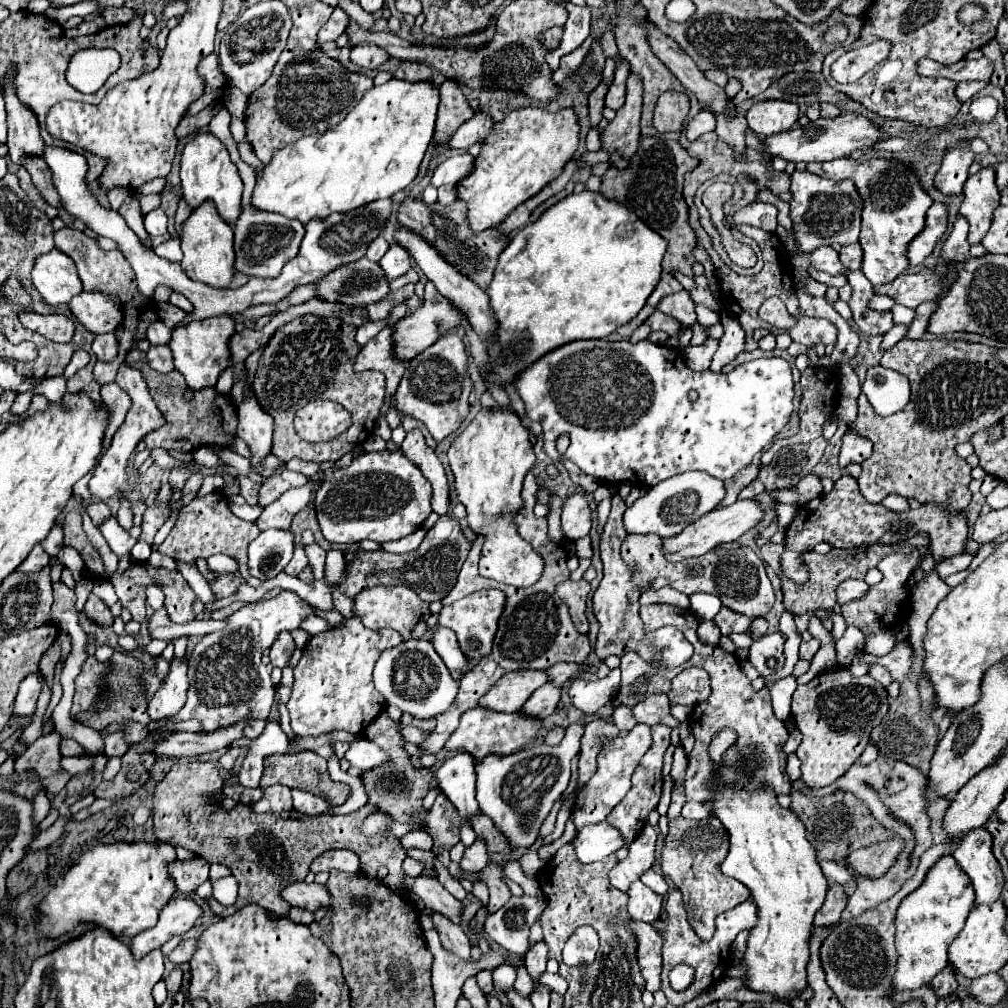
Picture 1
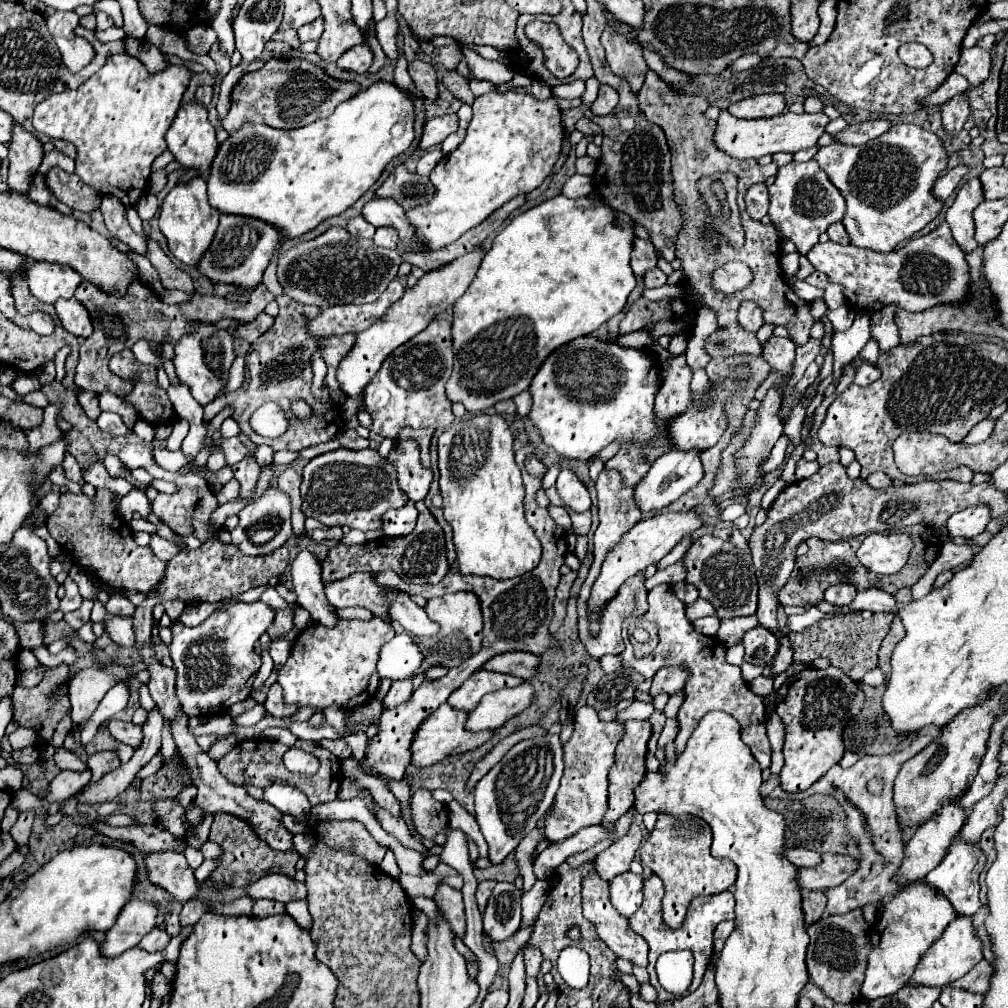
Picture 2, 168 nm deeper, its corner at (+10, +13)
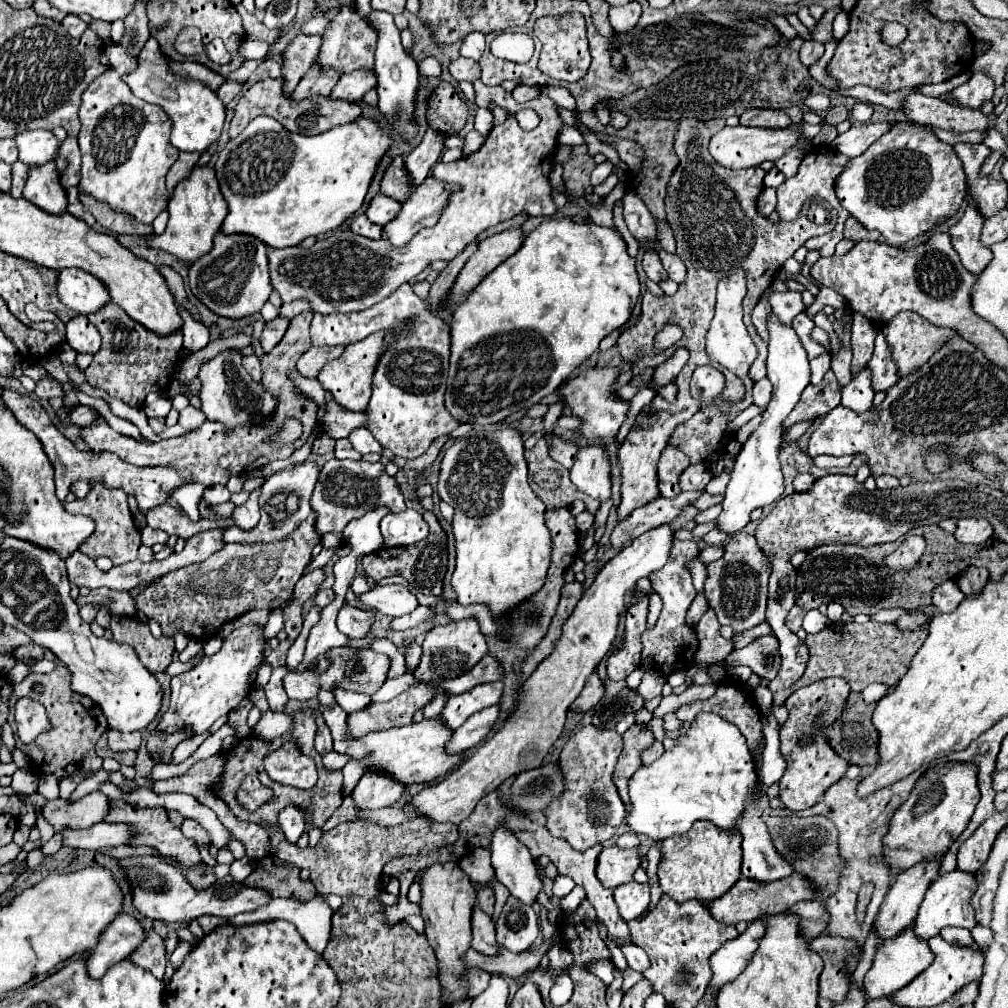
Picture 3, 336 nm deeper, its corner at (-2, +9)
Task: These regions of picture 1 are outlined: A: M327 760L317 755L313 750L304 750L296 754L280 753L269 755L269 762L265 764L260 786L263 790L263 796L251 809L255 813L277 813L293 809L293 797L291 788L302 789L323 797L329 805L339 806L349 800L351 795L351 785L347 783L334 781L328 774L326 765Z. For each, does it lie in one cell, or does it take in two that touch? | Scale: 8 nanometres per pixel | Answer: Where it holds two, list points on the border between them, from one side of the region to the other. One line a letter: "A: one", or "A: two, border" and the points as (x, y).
A: two, border (290, 788), (287, 785), (277, 783), (265, 786), (262, 789)

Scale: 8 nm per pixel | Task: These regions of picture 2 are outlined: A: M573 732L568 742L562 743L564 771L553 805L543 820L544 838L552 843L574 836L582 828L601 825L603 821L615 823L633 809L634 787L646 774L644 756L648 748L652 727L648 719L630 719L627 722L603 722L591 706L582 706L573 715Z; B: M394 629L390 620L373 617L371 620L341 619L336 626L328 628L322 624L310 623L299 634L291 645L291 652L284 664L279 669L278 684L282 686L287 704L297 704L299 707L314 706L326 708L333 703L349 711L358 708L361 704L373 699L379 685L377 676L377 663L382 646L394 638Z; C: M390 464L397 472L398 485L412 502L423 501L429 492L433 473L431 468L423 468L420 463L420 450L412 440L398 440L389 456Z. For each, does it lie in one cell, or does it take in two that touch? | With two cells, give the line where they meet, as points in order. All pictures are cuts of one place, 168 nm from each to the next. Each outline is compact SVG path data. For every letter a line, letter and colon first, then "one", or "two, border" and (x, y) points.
A: two, border (623, 723), (623, 732), (607, 773), (608, 796), (604, 820)
B: one
C: one

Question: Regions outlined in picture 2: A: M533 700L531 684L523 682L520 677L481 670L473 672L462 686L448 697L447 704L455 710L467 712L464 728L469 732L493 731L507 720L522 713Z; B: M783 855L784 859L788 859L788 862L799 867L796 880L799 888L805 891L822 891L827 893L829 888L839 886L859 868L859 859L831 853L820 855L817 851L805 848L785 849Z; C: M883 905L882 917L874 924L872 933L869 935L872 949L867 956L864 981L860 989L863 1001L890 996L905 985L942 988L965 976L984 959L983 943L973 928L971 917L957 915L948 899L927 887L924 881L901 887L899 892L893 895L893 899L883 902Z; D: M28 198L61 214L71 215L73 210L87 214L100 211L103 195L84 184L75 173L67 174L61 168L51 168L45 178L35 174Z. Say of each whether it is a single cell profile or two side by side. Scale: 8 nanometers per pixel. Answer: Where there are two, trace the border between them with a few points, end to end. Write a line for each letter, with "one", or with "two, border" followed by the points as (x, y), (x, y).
A: two, border (523, 682), (487, 693), (467, 712)
B: two, border (821, 855), (820, 860), (814, 865), (799, 867)
C: two, border (957, 915), (921, 955), (905, 984)
D: two, border (45, 178), (47, 187), (63, 203), (73, 209)

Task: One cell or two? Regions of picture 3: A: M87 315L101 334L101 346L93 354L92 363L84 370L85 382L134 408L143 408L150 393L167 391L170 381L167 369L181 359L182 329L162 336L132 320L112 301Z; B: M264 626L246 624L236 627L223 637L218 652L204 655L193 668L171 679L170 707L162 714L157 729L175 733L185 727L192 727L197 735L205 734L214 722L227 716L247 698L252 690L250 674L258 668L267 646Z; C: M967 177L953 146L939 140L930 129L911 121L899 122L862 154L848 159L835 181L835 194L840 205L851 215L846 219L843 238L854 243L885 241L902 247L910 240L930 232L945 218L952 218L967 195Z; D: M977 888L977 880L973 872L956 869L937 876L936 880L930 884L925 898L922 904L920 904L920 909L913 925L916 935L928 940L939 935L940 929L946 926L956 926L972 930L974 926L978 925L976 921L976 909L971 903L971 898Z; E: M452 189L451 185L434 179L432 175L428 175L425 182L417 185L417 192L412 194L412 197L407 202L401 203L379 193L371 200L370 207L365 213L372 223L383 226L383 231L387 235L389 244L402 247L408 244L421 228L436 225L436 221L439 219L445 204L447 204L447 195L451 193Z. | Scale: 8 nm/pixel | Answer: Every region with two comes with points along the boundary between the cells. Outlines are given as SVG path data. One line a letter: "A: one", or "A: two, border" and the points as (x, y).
A: one
B: one
C: two, border (851, 216), (855, 217), (868, 230), (876, 230), (882, 239)
D: one
E: two, border (402, 203), (401, 210), (383, 227)

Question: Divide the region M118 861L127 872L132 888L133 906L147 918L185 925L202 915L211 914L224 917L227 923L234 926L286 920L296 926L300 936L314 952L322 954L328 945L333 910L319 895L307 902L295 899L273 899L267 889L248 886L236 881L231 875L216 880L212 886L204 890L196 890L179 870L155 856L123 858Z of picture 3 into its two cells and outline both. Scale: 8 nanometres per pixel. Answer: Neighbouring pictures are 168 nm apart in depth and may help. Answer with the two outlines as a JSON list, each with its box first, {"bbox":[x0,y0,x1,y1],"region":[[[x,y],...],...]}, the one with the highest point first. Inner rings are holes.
[{"bbox":[119,856,273,924],"region":[[[138,856],[119,859],[119,865],[127,872],[131,885],[132,904],[147,918],[166,923],[187,924],[202,915],[224,917],[226,920],[240,913],[254,912],[271,903],[273,896],[265,888],[251,887],[236,881],[231,875],[216,880],[204,890],[196,890],[176,868],[155,856]]]},{"bbox":[227,895,333,954],"region":[[[317,895],[314,899],[302,902],[295,899],[272,899],[271,903],[266,906],[258,908],[254,912],[240,913],[227,920],[234,926],[245,926],[249,924],[257,924],[259,922],[270,922],[272,920],[286,920],[296,926],[296,930],[300,936],[304,938],[305,943],[314,950],[322,954],[326,945],[328,945],[329,936],[331,934],[331,917],[333,910],[325,900]]]}]

